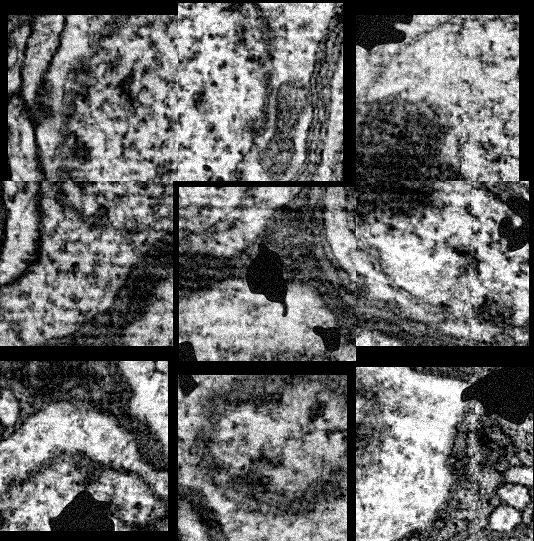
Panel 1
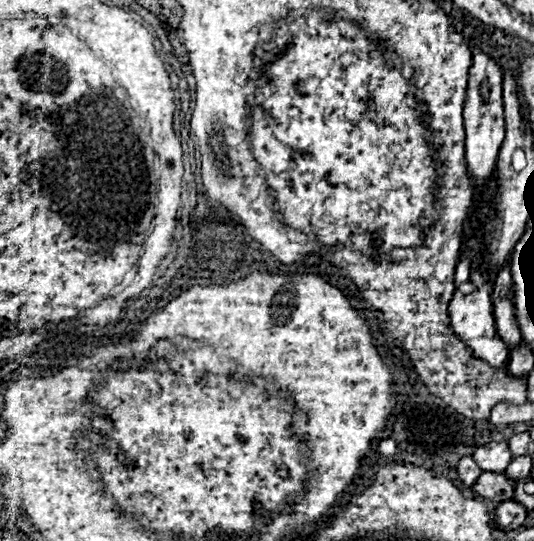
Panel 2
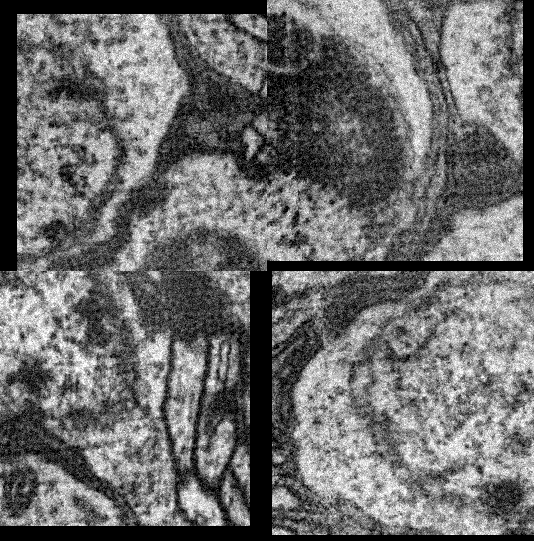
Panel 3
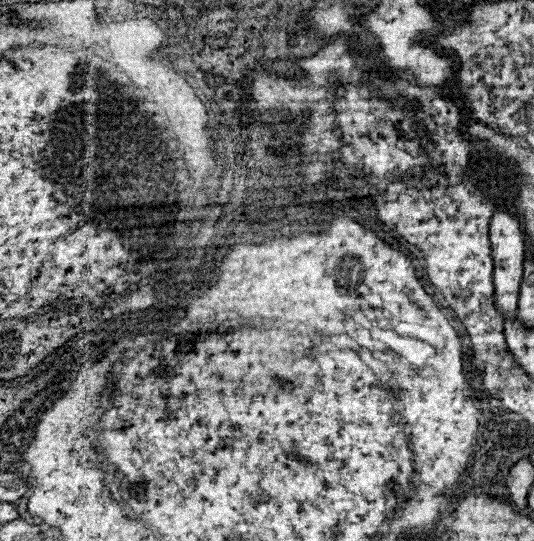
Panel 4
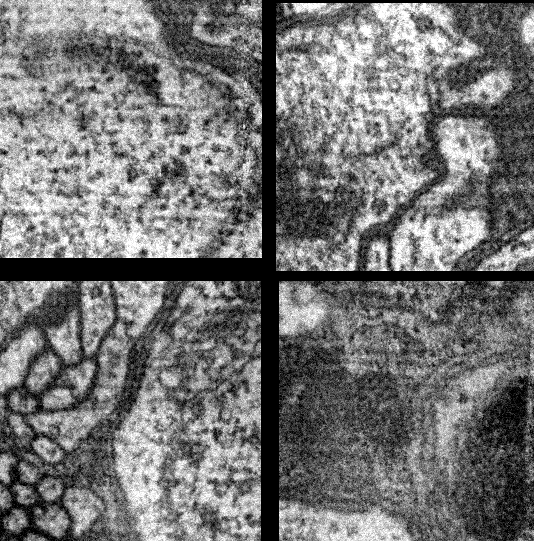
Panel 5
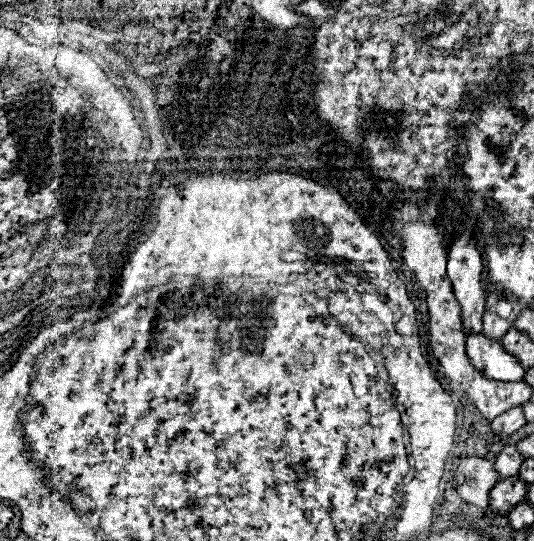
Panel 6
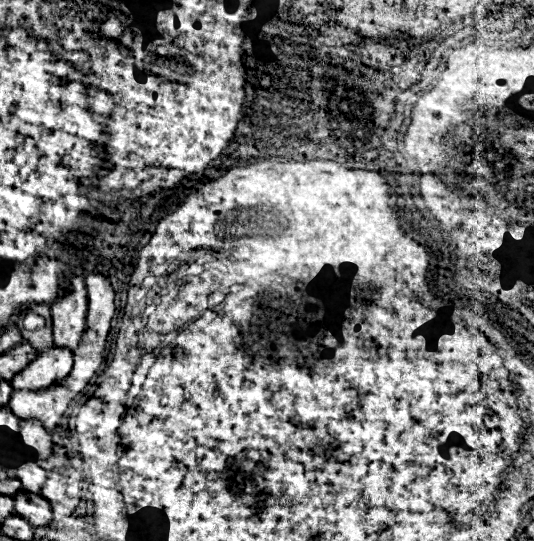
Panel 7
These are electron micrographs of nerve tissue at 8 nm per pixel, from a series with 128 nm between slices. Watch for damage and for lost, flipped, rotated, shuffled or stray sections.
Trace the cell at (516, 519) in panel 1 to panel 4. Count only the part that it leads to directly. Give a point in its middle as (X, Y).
(17, 535)

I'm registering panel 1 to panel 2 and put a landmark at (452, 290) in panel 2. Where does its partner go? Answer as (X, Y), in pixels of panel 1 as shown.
(49, 234)

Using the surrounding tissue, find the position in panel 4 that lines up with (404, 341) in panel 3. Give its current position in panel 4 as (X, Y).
(165, 385)

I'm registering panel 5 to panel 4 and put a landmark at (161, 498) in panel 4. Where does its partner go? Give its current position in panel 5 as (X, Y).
(164, 229)

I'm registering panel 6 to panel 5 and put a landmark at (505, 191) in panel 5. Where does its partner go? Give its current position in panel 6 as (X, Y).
(345, 156)

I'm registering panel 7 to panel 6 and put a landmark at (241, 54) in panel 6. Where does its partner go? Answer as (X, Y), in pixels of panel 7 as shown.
(292, 54)

